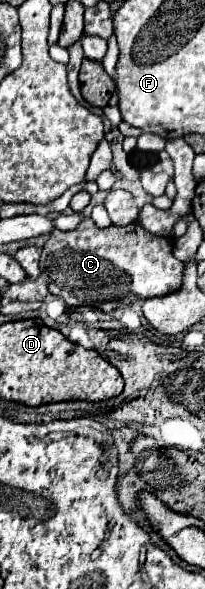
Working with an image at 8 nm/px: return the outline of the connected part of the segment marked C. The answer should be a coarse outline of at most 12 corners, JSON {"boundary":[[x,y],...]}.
{"boundary":[[85,218],[41,250],[49,292],[107,314],[177,292],[173,240]]}

